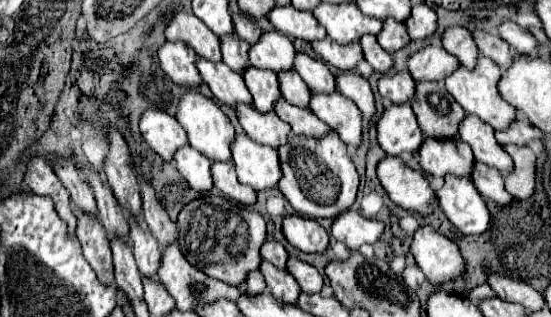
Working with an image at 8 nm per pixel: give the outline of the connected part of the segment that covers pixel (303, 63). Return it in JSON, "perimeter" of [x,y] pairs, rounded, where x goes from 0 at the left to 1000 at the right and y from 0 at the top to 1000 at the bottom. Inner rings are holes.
{"perimeter":[[[537,164],[534,183],[534,221],[548,240],[548,252],[559,265],[566,290],[606,290],[610,284],[610,246],[595,221],[595,208],[552,164]]]}

